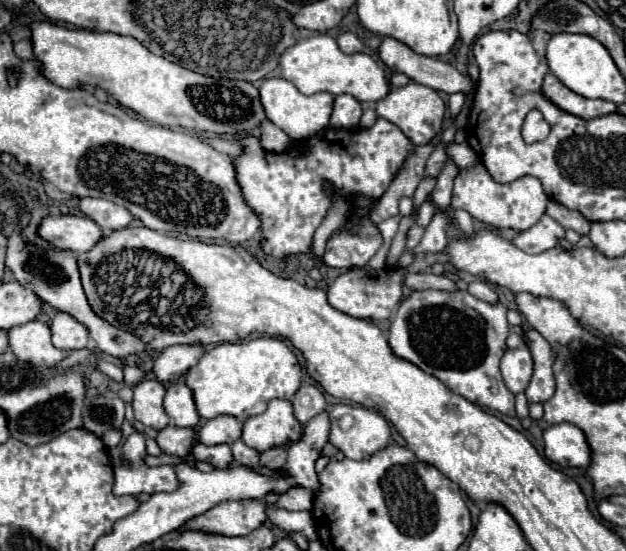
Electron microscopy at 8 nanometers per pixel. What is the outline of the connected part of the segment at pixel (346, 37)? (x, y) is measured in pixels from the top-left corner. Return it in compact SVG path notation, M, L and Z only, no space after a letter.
M346 31L346 33L342 33L342 35L338 37L338 45L340 45L340 49L342 49L344 53L358 53L358 51L364 51L362 41L360 41L354 33L350 33L350 31Z

